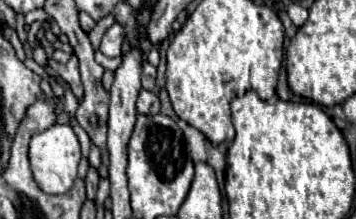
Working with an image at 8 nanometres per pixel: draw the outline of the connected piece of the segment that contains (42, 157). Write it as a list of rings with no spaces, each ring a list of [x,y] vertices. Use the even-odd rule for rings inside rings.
[[[55,123],[51,129],[47,129],[43,133],[37,133],[35,137],[31,137],[31,147],[29,147],[31,171],[33,171],[33,177],[35,177],[37,185],[45,193],[53,193],[53,195],[67,193],[73,187],[75,179],[77,179],[79,159],[81,159],[79,139],[77,139],[75,131],[69,125]]]

